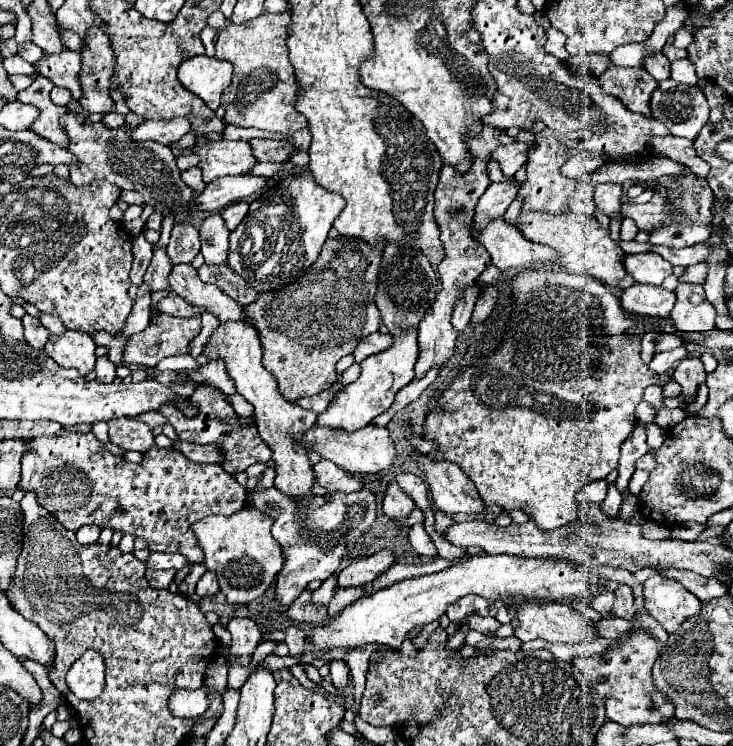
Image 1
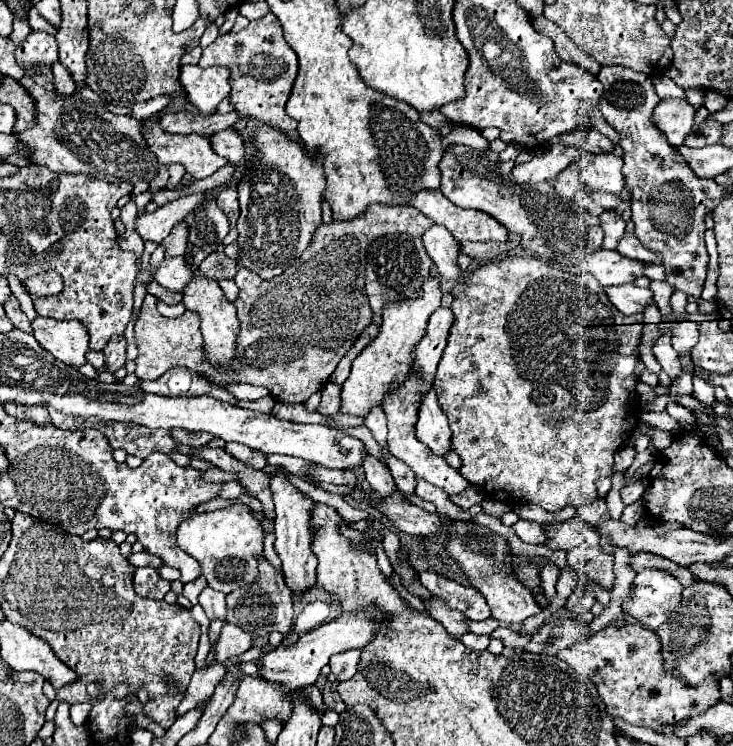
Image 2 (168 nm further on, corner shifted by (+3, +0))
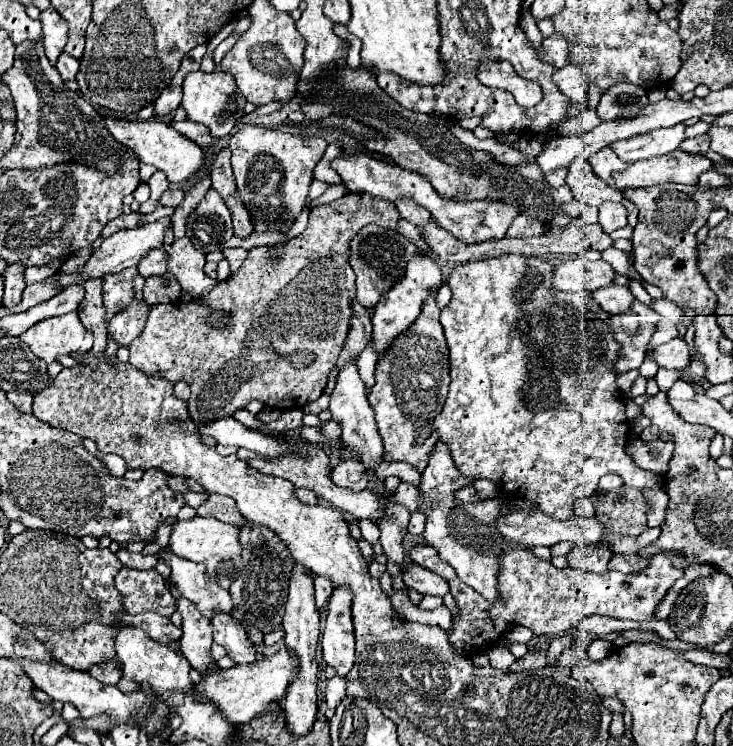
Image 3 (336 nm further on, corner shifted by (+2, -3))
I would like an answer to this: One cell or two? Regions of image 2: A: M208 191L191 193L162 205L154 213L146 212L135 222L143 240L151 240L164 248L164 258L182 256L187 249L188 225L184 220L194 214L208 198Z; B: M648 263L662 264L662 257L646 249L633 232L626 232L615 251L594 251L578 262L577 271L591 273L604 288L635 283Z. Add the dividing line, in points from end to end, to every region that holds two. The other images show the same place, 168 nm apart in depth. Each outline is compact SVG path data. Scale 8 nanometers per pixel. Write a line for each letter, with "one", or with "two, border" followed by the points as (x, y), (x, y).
A: two, border (183, 222), (179, 222), (160, 244)
B: two, border (615, 250), (631, 258), (642, 260), (646, 264)

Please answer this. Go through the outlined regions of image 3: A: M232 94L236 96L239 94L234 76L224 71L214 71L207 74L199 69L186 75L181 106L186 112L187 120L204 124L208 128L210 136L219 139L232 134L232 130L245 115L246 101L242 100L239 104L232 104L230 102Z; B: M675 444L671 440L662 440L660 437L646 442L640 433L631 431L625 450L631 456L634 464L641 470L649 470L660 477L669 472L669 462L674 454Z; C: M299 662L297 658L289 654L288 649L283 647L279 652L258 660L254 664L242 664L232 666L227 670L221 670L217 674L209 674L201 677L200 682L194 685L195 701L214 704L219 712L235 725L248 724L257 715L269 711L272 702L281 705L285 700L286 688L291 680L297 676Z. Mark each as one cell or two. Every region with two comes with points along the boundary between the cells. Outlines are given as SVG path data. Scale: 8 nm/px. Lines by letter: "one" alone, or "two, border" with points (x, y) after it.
A: one
B: one
C: one

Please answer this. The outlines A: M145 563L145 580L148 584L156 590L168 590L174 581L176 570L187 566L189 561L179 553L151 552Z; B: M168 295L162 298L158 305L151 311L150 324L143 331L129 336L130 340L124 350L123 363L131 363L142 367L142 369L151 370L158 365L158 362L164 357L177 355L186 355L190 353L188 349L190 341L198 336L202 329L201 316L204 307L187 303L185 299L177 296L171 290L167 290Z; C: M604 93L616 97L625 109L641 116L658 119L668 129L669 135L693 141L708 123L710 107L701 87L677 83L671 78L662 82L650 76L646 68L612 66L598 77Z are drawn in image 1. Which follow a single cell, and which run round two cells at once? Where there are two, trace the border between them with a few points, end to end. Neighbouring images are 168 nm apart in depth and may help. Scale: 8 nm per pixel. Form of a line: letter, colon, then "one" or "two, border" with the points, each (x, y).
A: two, border (147, 568), (172, 569), (175, 571)
B: two, border (157, 306), (159, 310), (174, 316), (199, 316)
C: two, border (658, 82), (650, 95), (650, 112), (653, 117)

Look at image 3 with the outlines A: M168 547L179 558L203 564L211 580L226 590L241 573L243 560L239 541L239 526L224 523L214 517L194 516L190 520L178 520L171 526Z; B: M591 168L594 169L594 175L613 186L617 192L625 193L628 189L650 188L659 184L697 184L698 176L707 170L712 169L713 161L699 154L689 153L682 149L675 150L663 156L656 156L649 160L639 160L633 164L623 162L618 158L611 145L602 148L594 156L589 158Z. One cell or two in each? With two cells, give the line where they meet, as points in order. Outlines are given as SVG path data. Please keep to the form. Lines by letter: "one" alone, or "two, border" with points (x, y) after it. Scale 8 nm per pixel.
A: one
B: two, border (629, 165), (612, 174), (612, 185)

